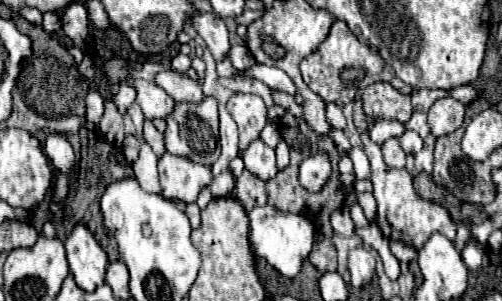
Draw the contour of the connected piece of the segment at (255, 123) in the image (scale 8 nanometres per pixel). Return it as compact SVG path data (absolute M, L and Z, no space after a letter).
M235 94L227 102L227 110L239 126L239 148L241 152L259 138L261 130L271 122L265 102L253 94Z

